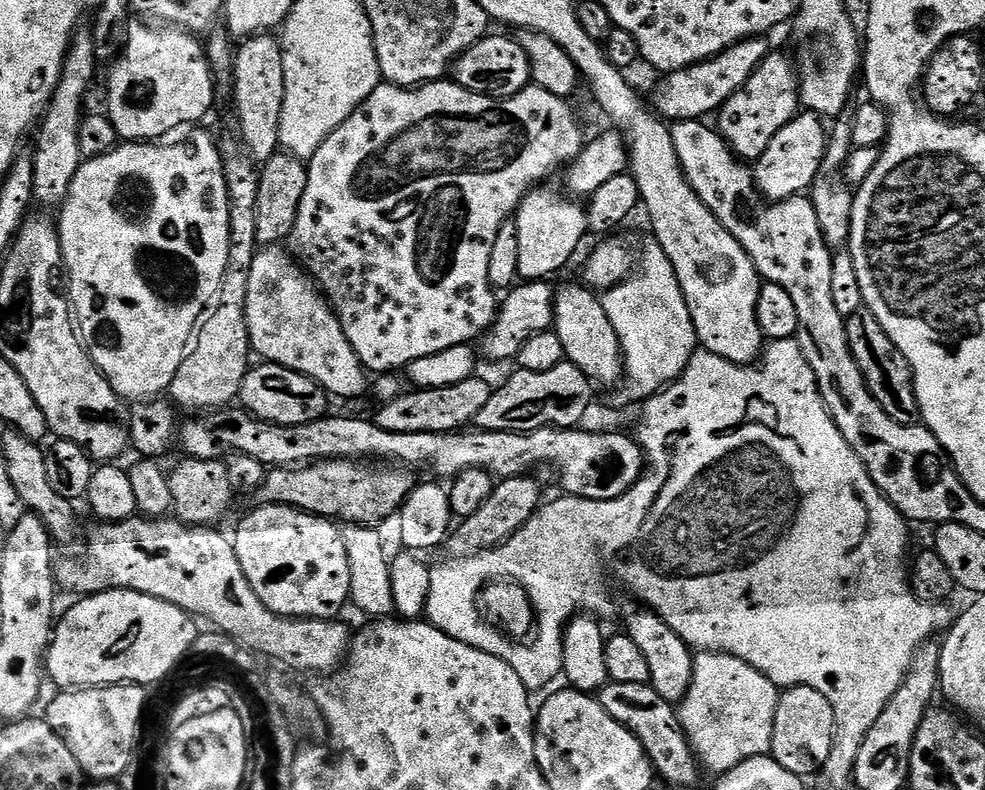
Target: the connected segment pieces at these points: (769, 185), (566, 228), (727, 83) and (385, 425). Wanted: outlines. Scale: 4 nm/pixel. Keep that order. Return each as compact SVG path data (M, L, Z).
M811 110L797 113L797 116L787 123L770 140L766 150L755 163L753 176L756 187L761 195L769 201L788 200L792 196L805 193L810 187L825 157L825 146L828 142L828 130L825 121Z
M537 186L525 194L514 213L518 234L519 279L524 282L547 281L552 278L548 276L562 271L571 262L572 255L579 250L584 236L589 235L585 205L569 198L563 191L555 192L552 188L544 187L548 186Z
M753 38L741 40L739 44L730 46L722 54L712 60L704 60L689 68L667 73L659 81L654 108L665 121L700 120L707 112L715 113L729 98L736 93L754 74L754 70L769 55L767 39Z
M479 375L466 378L466 382L458 382L454 386L442 386L441 388L418 388L415 390L401 391L400 395L393 400L383 401L374 415L374 422L382 430L390 430L394 434L422 434L423 432L454 432L464 430L469 427L477 418L482 406L490 402L494 391L493 385L488 385L486 381L480 380Z

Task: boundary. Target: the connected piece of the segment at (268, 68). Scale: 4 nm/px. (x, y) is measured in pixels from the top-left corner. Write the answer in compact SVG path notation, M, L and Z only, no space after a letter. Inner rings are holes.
M275 35L249 36L236 48L236 62L232 66L232 100L236 103L236 124L240 127L240 140L253 161L270 159L280 148L280 119L282 98L286 94L284 50Z

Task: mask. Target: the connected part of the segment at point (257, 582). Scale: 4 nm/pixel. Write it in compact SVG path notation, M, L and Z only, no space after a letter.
M286 504L256 506L237 526L234 543L238 562L242 562L242 574L246 574L246 582L254 586L254 594L258 594L258 598L262 598L274 614L306 620L331 620L344 603L349 603L352 594L350 558L346 554L343 531L335 526L331 519L315 516L312 512L301 512Z

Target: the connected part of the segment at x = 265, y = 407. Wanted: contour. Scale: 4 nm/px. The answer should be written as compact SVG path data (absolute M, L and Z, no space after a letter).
M260 362L249 367L240 387L239 403L259 420L268 420L282 426L298 426L306 422L321 420L329 411L330 397L317 380L306 374L290 370L281 364Z

